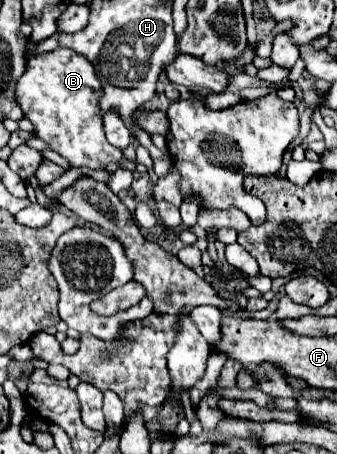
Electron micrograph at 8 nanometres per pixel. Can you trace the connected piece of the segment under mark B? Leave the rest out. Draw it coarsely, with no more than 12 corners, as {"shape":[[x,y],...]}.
{"shape":[[72,49],[28,55],[16,99],[72,167],[118,163],[94,67]]}

